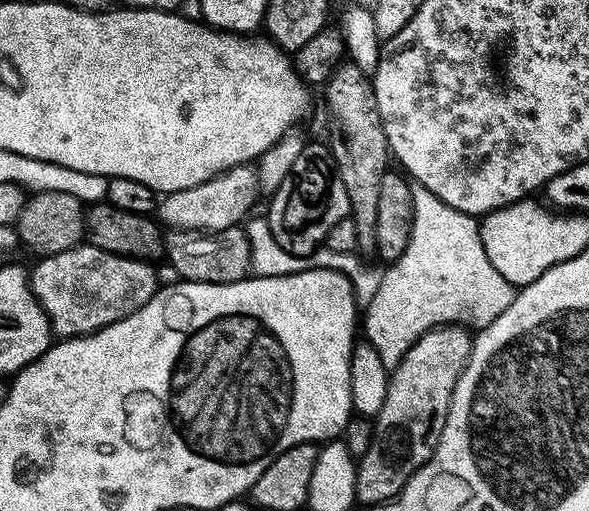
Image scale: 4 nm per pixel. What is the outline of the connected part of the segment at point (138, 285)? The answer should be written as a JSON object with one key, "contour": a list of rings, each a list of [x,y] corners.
{"contour":[[[89,244],[48,254],[37,261],[34,271],[31,269],[28,274],[30,289],[50,319],[51,331],[62,340],[93,334],[103,326],[127,318],[140,309],[160,286],[151,263],[104,252]]]}

